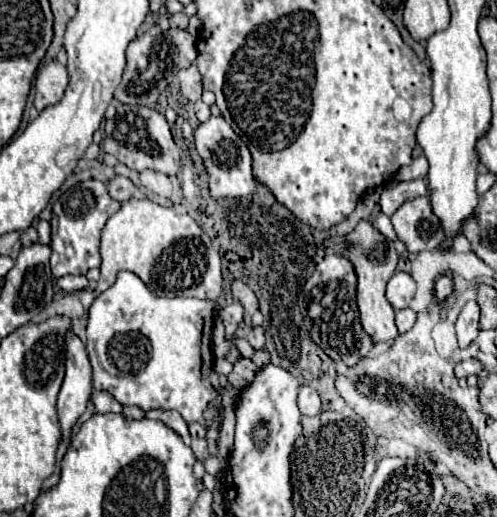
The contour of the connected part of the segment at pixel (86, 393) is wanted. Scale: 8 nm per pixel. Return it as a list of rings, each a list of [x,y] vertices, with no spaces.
[[[68,333],[66,337],[66,377],[58,395],[58,417],[62,425],[62,439],[70,439],[74,425],[86,411],[92,397],[92,367],[84,343]]]

